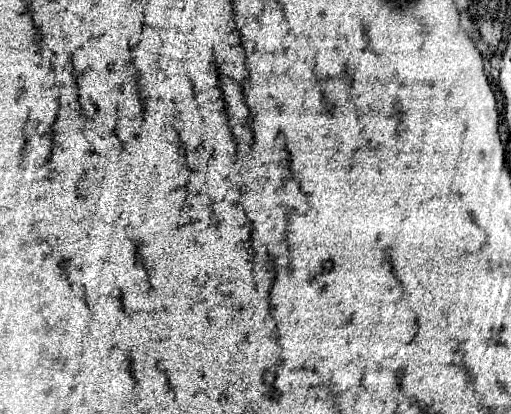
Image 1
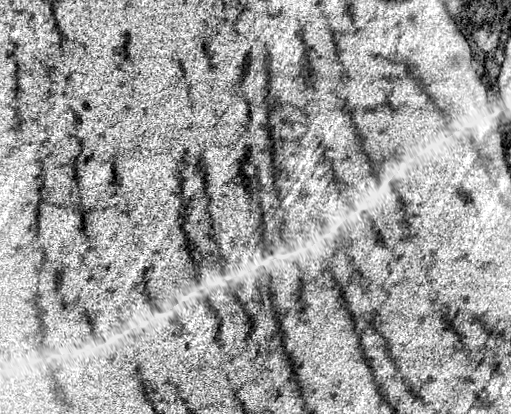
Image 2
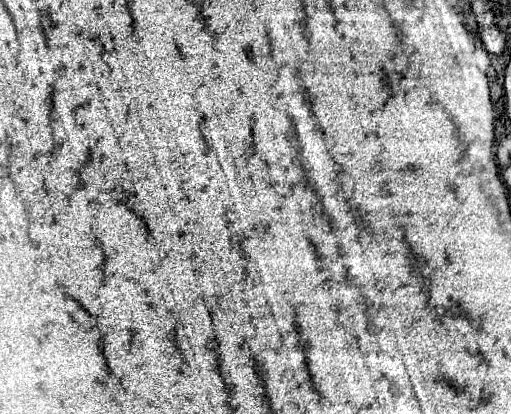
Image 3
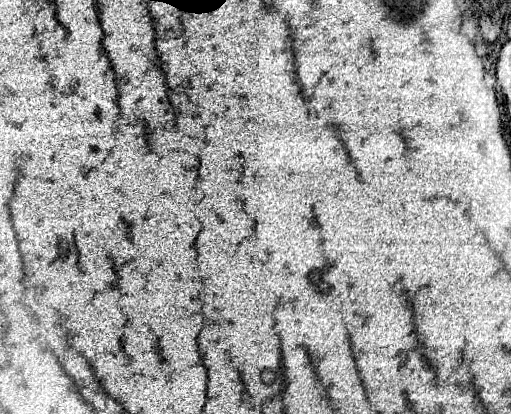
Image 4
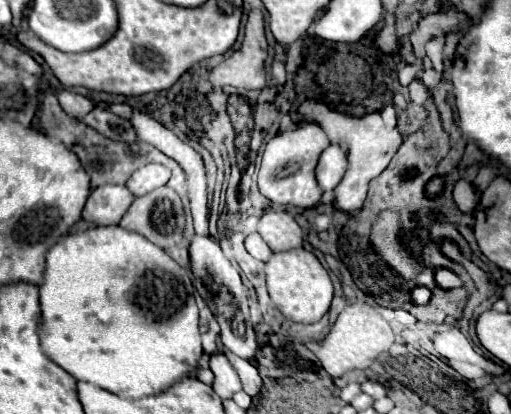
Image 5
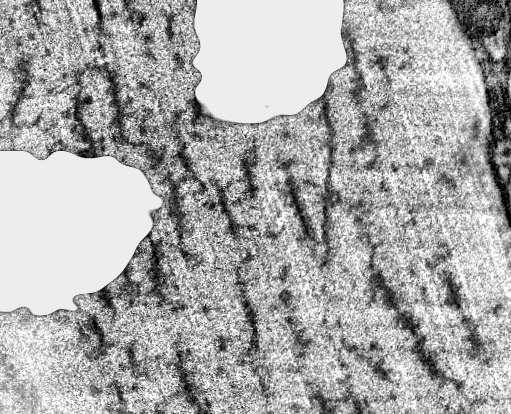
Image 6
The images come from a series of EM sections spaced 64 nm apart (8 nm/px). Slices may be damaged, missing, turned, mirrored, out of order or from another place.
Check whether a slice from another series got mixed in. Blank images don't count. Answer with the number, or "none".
5

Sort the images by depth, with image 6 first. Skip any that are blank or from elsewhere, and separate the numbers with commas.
6, 3, 2, 1, 4

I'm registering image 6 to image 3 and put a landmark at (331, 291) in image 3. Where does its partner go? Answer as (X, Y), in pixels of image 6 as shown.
(331, 291)

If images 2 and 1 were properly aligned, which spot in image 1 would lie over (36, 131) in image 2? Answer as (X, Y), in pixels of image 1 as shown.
(42, 128)

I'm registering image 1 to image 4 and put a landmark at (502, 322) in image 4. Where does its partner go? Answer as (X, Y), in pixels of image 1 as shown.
(502, 322)

